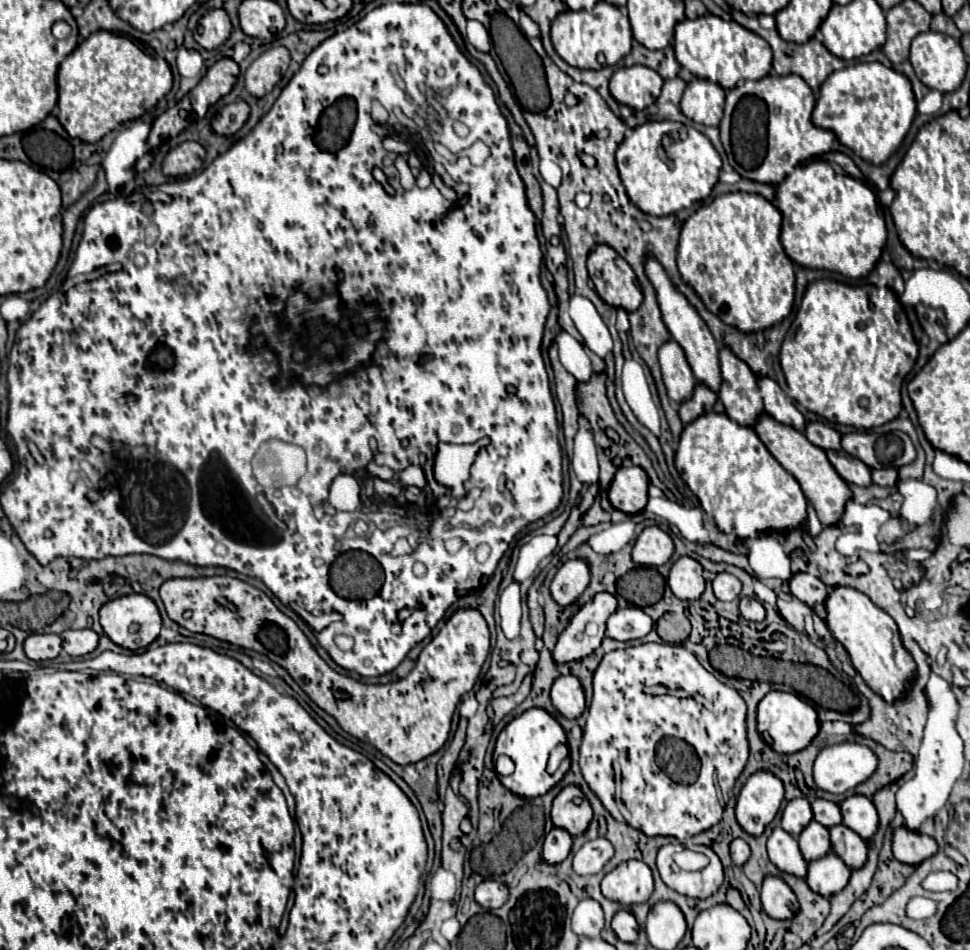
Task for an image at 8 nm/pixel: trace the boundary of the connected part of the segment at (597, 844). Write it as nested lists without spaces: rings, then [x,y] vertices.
[[[605,839],[587,841],[573,857],[573,869],[577,875],[597,875],[605,863],[613,857],[613,845]]]

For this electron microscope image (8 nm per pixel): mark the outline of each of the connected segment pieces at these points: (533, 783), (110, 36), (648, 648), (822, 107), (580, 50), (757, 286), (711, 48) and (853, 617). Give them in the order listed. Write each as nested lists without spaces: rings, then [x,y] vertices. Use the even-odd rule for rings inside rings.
[[[533,707],[529,711],[525,711],[523,715],[515,717],[497,737],[497,745],[495,745],[495,753],[493,757],[497,759],[501,753],[503,755],[509,755],[515,763],[515,771],[513,775],[509,777],[503,777],[499,775],[499,781],[509,789],[513,791],[515,795],[521,795],[521,797],[527,797],[527,799],[533,799],[533,797],[539,797],[539,795],[545,795],[551,787],[555,787],[563,777],[565,773],[569,771],[569,761],[563,761],[561,767],[555,771],[555,773],[547,773],[547,761],[549,761],[549,753],[555,745],[559,743],[567,743],[567,737],[565,737],[565,731],[563,727],[541,707]]]
[[[95,31],[61,61],[59,67],[59,123],[71,137],[95,143],[117,125],[141,117],[171,91],[169,63],[149,45],[111,31]]]
[[[662,642],[615,649],[603,657],[593,675],[593,701],[583,727],[579,767],[603,807],[613,815],[613,819],[621,821],[623,817],[615,803],[615,775],[611,767],[613,759],[617,759],[623,771],[623,803],[631,813],[631,827],[647,837],[669,835],[679,841],[687,841],[689,837],[711,829],[723,817],[729,793],[749,757],[745,717],[747,705],[739,691],[715,679],[685,647]]]
[[[855,63],[841,71],[833,71],[833,75],[825,79],[813,109],[813,123],[833,131],[837,139],[861,159],[881,165],[905,139],[915,113],[911,81],[903,73],[881,63]]]
[[[599,1],[593,9],[593,13],[589,11],[563,11],[561,15],[557,15],[557,19],[551,23],[551,41],[555,51],[559,53],[559,57],[569,63],[571,67],[577,69],[603,69],[603,67],[611,67],[615,65],[619,59],[623,59],[629,51],[631,51],[631,25],[629,19],[611,3],[607,1]]]
[[[725,193],[697,209],[685,223],[679,239],[677,265],[705,307],[723,323],[751,333],[783,321],[793,307],[795,271],[781,241],[781,213],[755,193]]]
[[[703,15],[697,19],[683,19],[675,27],[675,57],[695,77],[709,79],[723,89],[733,89],[743,79],[761,79],[771,71],[769,43],[753,31],[733,21],[723,21],[717,15]]]
[[[837,585],[829,591],[829,597],[825,599],[825,611],[825,623],[831,635],[839,643],[843,643],[843,647],[851,655],[853,667],[859,671],[865,683],[885,701],[899,699],[903,695],[903,681],[911,681],[915,677],[915,663],[901,645],[895,621],[865,593],[843,585]]]

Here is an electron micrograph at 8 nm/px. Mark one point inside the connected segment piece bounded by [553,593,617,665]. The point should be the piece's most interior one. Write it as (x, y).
(586, 630)

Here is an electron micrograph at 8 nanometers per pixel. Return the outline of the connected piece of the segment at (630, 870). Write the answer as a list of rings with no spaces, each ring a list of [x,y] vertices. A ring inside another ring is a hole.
[[[625,861],[605,875],[601,891],[607,899],[621,905],[645,903],[653,893],[653,873],[641,861]]]

